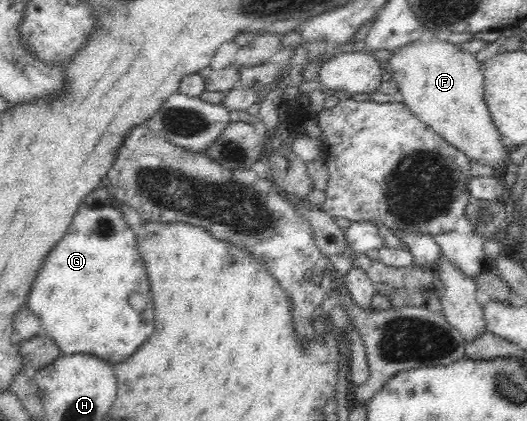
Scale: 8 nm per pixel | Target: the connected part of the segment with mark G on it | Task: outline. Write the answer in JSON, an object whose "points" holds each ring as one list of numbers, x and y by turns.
{"points":[[84,202,79,206,77,214,73,217,72,223,67,228,65,237,51,249,51,253,47,255,43,267,39,269,39,277,35,279,28,293,26,304,29,310,39,317,41,328,45,329,46,335,49,336,62,351,62,354,90,354,91,356,99,357,105,362,119,363,123,361,125,357,129,357,143,341,147,341,147,335,153,333,153,317,155,317,155,309,153,309,153,294,150,286,150,279,147,275,146,265,141,257,137,237,134,234,134,230,125,221,122,211,119,207,111,206,109,202,106,202,100,206,88,206]]}

